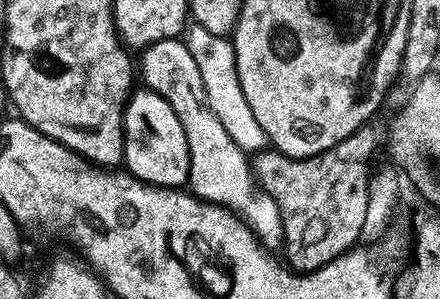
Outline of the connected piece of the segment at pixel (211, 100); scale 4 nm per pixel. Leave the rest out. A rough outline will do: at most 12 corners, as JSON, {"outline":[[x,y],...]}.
{"outline":[[192,25],[186,44],[208,107],[245,149],[266,136],[242,93],[236,50]]}

